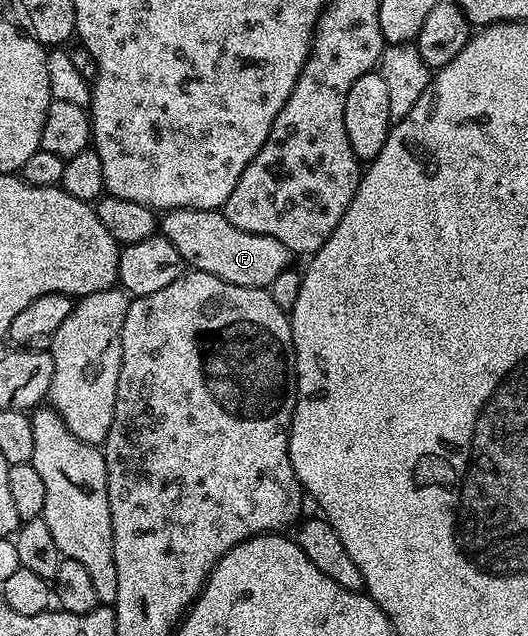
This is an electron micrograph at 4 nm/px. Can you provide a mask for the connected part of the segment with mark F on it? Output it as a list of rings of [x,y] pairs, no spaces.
[[[192,206],[168,210],[161,218],[161,233],[169,240],[169,244],[173,244],[173,248],[177,248],[177,252],[181,252],[184,263],[190,269],[209,272],[209,276],[217,276],[229,284],[245,288],[262,290],[271,287],[273,280],[277,280],[277,276],[285,272],[293,261],[291,250],[285,248],[281,240],[273,240],[273,236],[257,236],[253,232],[241,232],[234,224],[229,224],[229,220],[219,210],[198,210]]]

